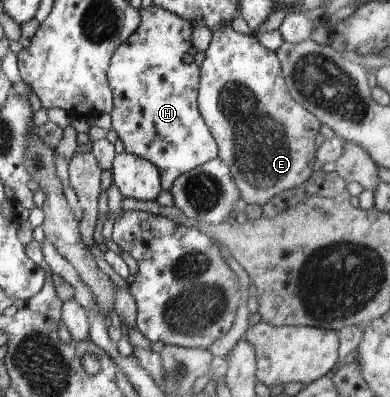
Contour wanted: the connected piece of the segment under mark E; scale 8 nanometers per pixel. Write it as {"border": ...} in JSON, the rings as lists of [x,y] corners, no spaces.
{"border":[[[226,26],[212,34],[210,46],[200,64],[197,98],[200,115],[218,144],[218,157],[224,160],[240,196],[250,205],[263,207],[280,192],[292,190],[312,176],[316,161],[316,136],[321,123],[290,96],[276,52],[264,48],[254,34],[244,35]]]}

